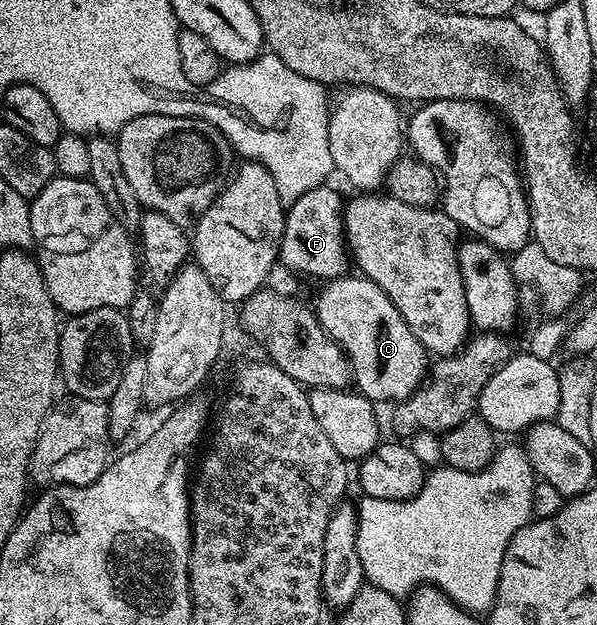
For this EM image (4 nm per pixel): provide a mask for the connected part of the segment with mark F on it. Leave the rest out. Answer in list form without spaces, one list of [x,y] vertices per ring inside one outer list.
[[[331,185],[308,189],[285,208],[286,220],[278,263],[298,275],[316,275],[321,281],[340,279],[352,271],[352,260],[346,246],[344,198]]]

